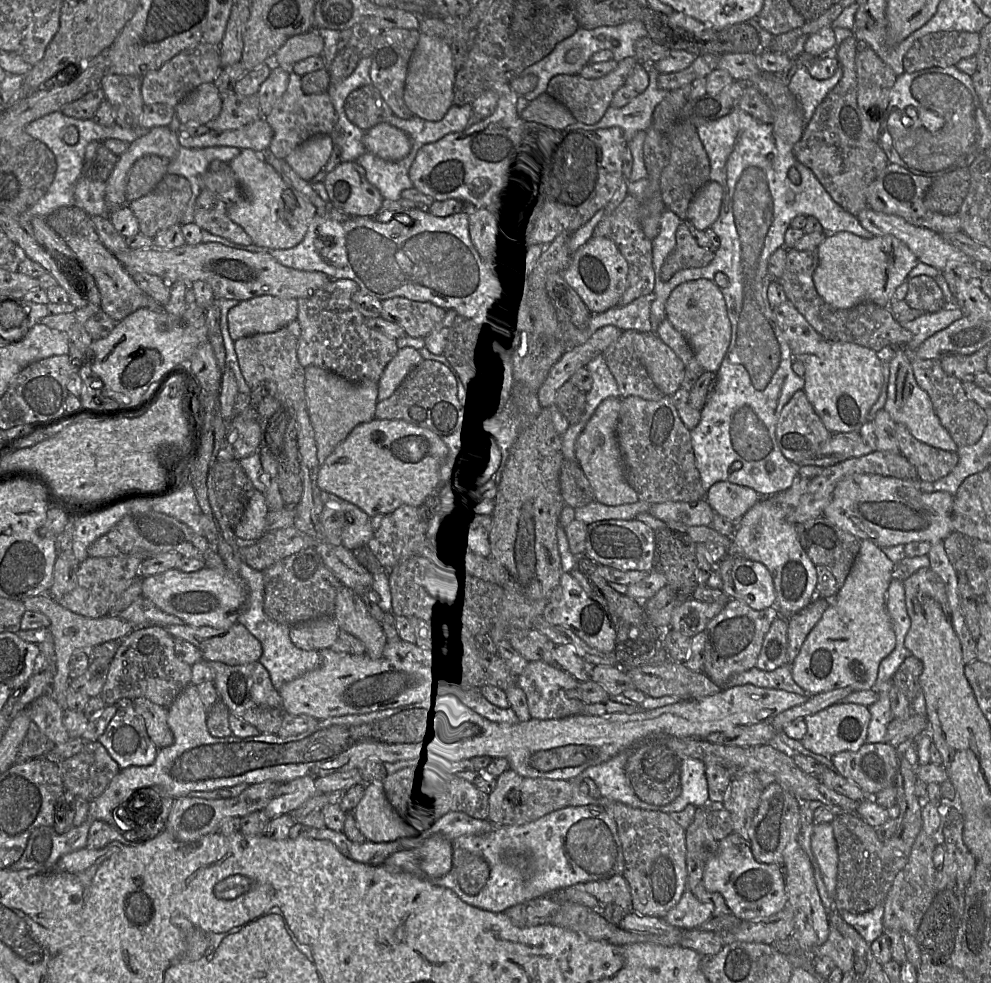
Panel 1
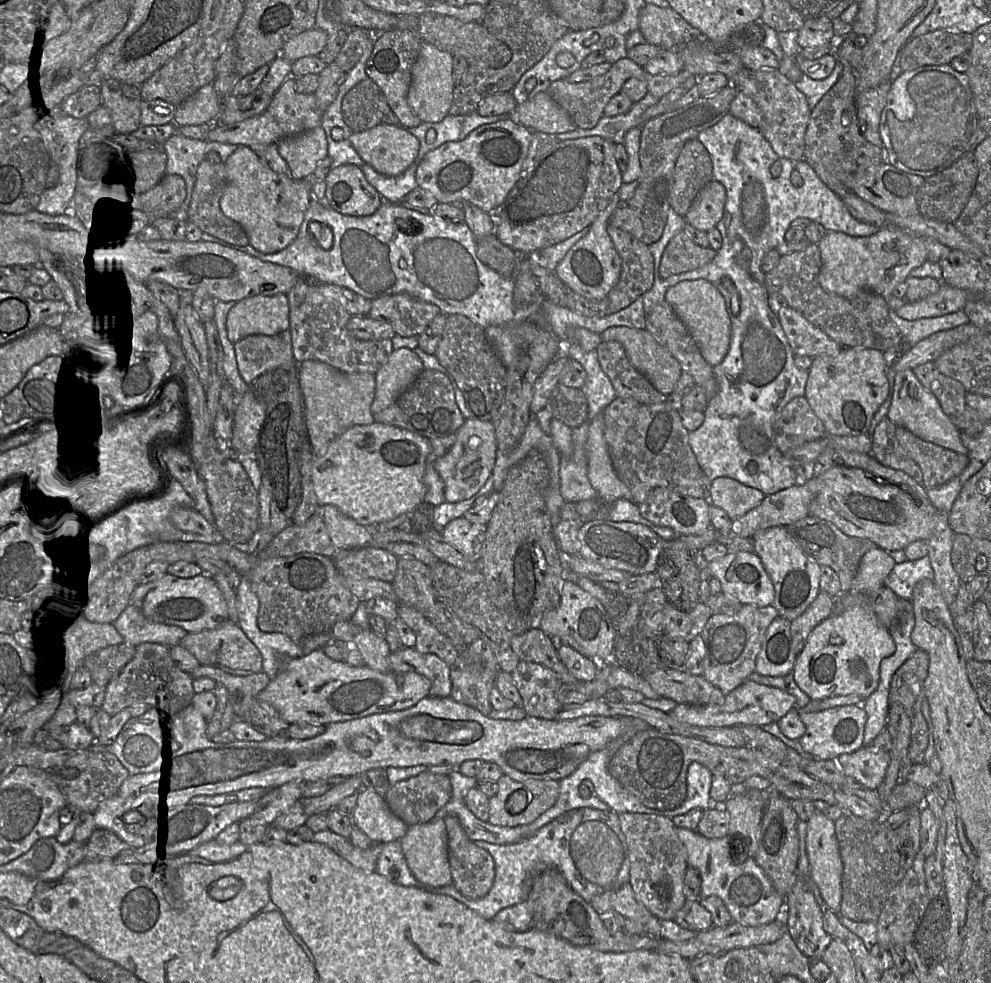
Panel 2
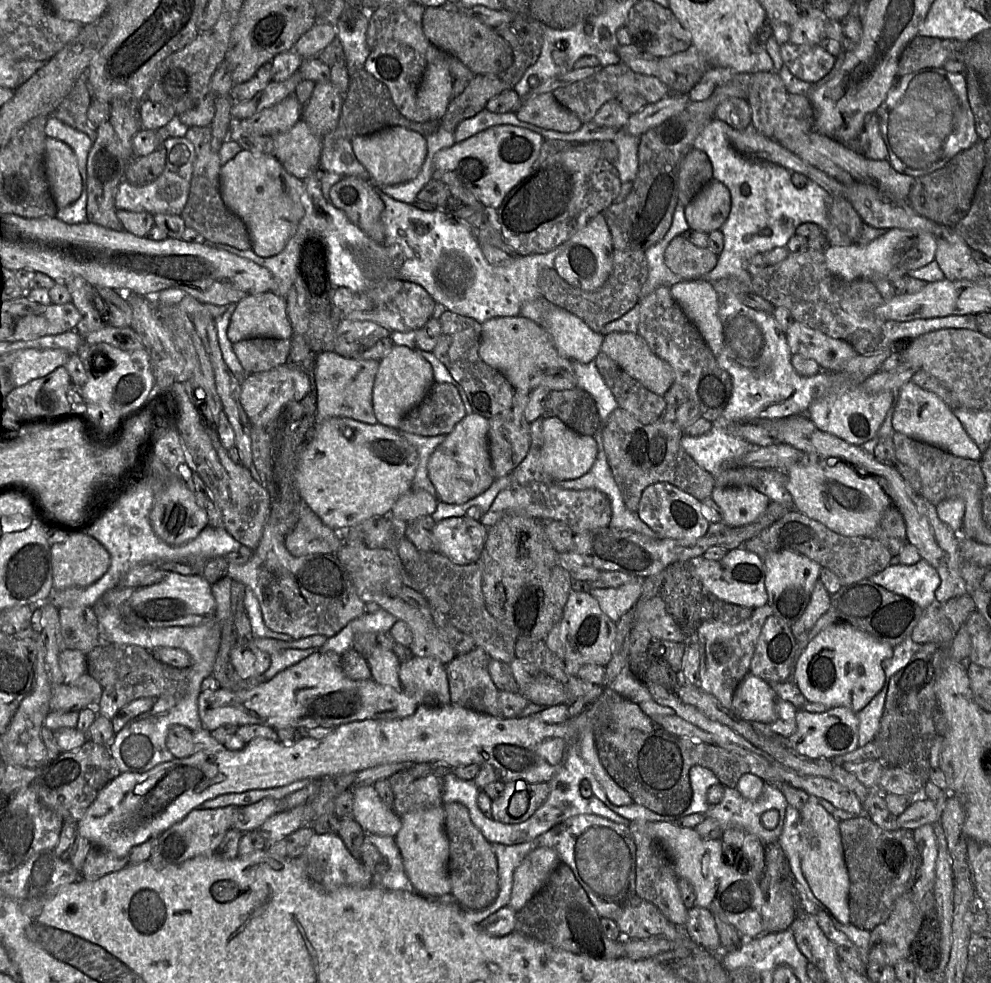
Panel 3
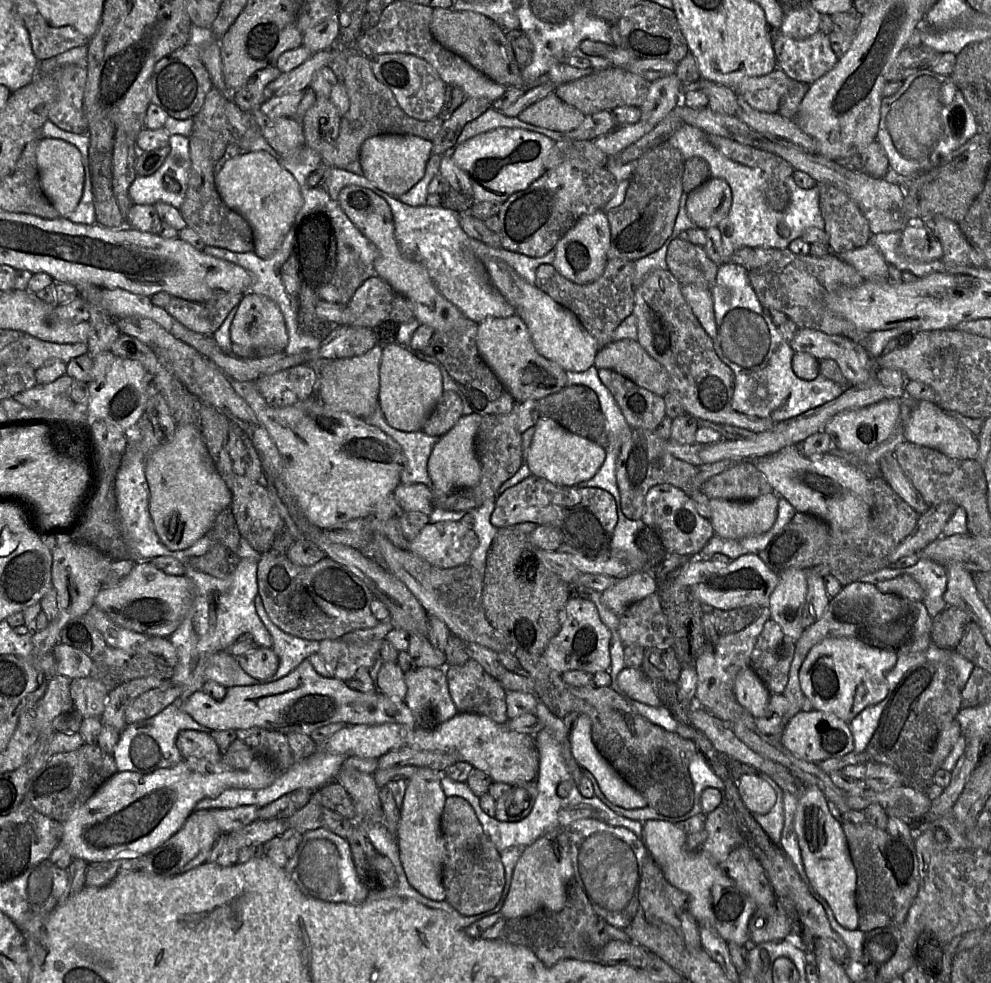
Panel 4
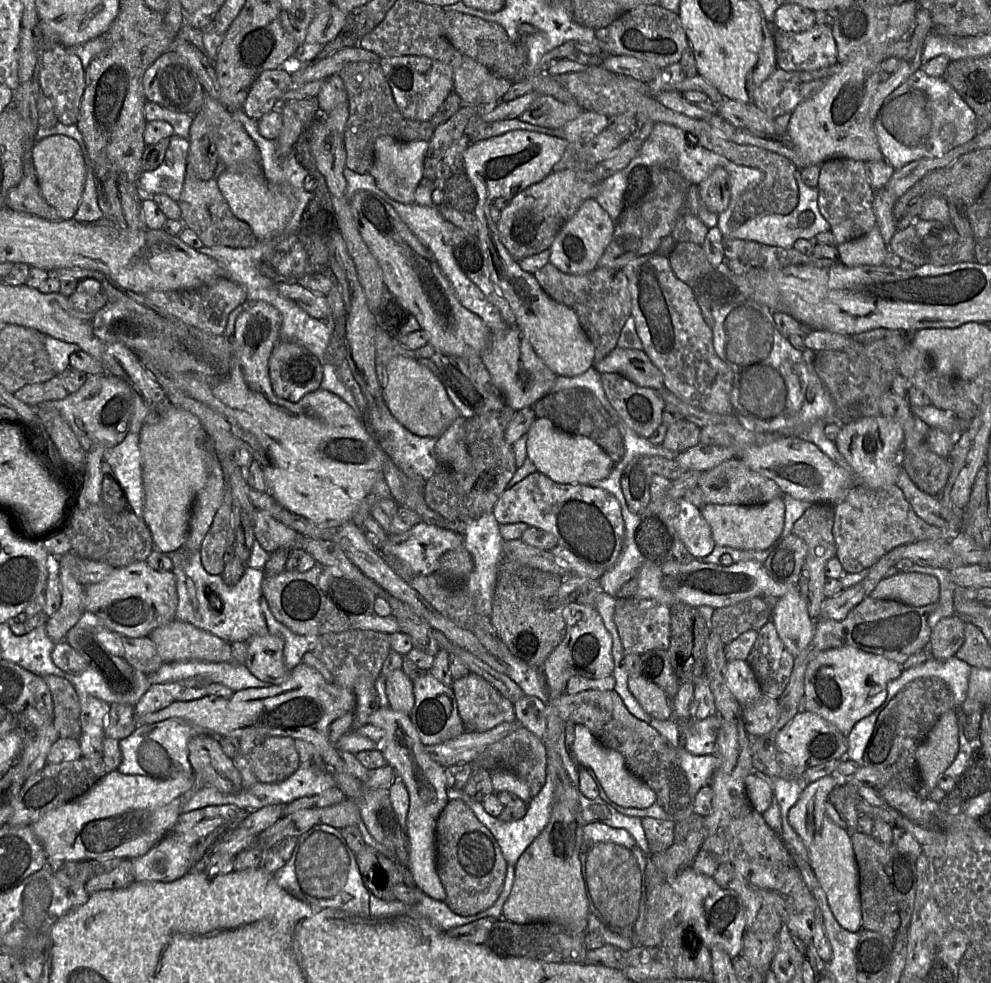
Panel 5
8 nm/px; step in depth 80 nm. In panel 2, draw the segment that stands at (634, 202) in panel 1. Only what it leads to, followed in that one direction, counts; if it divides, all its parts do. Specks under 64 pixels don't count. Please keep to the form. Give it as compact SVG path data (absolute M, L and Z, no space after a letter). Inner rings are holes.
M610 223L607 226L607 232L622 262L618 283L601 300L590 300L584 298L575 293L572 289L568 289L566 295L564 295L563 306L587 317L603 318L628 307L636 301L637 298L651 289L654 282L654 258L649 245L641 242L631 234Z

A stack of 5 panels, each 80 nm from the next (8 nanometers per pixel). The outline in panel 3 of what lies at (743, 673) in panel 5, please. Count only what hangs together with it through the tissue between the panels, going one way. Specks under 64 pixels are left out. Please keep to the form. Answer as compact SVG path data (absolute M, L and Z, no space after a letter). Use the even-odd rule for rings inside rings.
M750 672L735 689L731 710L743 720L771 724L778 718L777 699L773 687Z

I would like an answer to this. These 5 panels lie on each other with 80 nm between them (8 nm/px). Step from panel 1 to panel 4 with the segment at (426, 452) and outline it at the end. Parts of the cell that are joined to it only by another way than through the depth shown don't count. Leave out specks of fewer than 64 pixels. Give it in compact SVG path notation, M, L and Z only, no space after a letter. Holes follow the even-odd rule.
M255 381L231 383L254 411L257 421L268 432L275 443L283 461L283 477L290 492L306 518L321 529L338 528L344 523L364 518L401 483L401 472L405 456L401 446L379 428L367 424L363 419L348 412L338 411L323 403L316 395L291 406L274 407L260 394Z

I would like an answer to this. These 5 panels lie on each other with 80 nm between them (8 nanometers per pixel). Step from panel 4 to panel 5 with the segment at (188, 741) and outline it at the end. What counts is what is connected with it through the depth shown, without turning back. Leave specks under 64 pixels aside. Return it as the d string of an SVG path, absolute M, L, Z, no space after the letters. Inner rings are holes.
M198 735L189 740L188 757L193 772L203 786L210 786L223 793L237 793L243 789L242 779L238 769L221 749L221 746L215 736Z

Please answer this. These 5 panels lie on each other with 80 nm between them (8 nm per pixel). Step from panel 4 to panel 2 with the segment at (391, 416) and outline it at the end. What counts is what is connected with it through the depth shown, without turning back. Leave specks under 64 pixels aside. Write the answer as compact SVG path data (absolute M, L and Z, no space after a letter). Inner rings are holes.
M406 347L394 350L376 373L375 398L371 406L373 415L395 402L424 369L414 350Z

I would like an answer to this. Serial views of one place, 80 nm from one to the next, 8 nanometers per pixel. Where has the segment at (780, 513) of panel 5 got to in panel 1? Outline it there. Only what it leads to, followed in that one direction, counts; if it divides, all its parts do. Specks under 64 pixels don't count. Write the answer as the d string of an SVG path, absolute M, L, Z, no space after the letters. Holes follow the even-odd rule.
M729 481L714 483L706 494L706 500L714 512L733 523L738 522L761 497L753 488Z

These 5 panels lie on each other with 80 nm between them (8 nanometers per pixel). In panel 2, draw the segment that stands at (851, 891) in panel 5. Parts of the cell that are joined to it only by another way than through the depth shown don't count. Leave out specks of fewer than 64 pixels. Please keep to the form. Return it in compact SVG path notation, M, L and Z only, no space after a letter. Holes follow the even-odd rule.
M815 810L806 822L806 826L806 852L811 877L817 885L827 907L839 915L842 899L841 879L843 864L835 833L835 822L824 816L822 812Z

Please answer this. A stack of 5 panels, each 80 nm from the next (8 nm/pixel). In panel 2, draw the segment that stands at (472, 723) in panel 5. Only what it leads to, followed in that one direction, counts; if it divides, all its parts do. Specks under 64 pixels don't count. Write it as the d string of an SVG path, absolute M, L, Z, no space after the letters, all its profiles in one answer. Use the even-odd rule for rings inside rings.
M480 636L472 643L459 651L458 658L450 665L451 692L450 697L461 704L471 706L484 715L489 715L493 709L489 694L495 686L498 669L496 657L491 648L491 643L484 636Z

